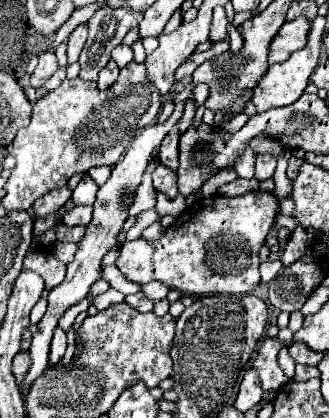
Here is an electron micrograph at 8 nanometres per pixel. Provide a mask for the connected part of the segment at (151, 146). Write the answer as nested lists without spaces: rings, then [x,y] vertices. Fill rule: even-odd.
[[[187,84],[187,86],[175,96],[175,110],[173,110],[173,114],[169,116],[167,122],[155,124],[155,126],[149,126],[149,128],[141,128],[141,132],[139,132],[139,134],[135,136],[135,140],[131,142],[127,154],[123,156],[123,160],[113,166],[111,178],[99,188],[97,200],[95,200],[95,204],[93,204],[93,220],[89,222],[89,226],[87,226],[87,230],[85,230],[85,236],[83,236],[83,240],[79,242],[79,250],[75,252],[73,262],[67,264],[67,276],[65,276],[65,280],[63,280],[57,288],[53,288],[53,290],[49,292],[49,296],[47,296],[47,298],[49,298],[49,308],[47,308],[45,316],[43,316],[41,322],[39,322],[39,328],[41,328],[41,330],[33,334],[31,348],[29,348],[33,364],[31,364],[31,370],[29,370],[29,374],[25,376],[25,380],[23,380],[23,384],[21,384],[21,394],[23,394],[23,396],[27,394],[31,382],[33,382],[35,378],[39,378],[39,376],[43,374],[43,370],[47,368],[47,364],[49,364],[49,344],[51,344],[51,336],[53,336],[53,330],[55,330],[55,326],[57,326],[57,320],[63,316],[63,312],[65,312],[71,304],[81,302],[81,300],[89,294],[91,286],[93,286],[97,280],[101,280],[101,276],[103,276],[103,268],[101,268],[103,256],[119,246],[119,244],[117,244],[117,234],[121,232],[123,222],[127,220],[127,210],[129,210],[129,206],[131,206],[133,200],[135,200],[137,188],[139,188],[139,184],[141,184],[141,180],[143,180],[143,174],[145,174],[147,166],[151,164],[151,160],[155,158],[155,154],[159,152],[161,140],[163,140],[163,138],[175,128],[175,124],[179,122],[179,118],[181,118],[181,114],[183,114],[183,108],[185,108],[185,102],[191,98],[193,88],[195,88],[193,84]]]

